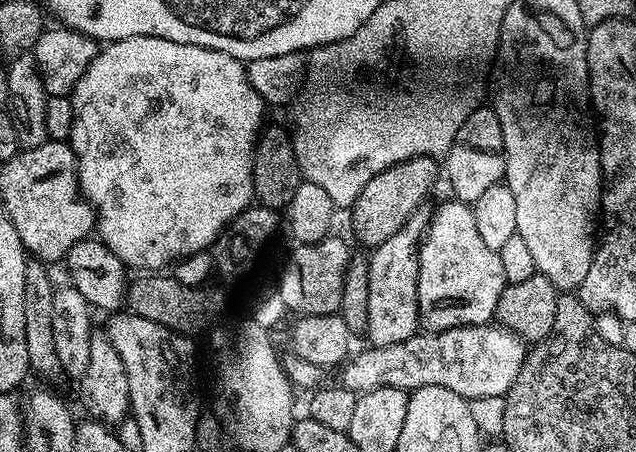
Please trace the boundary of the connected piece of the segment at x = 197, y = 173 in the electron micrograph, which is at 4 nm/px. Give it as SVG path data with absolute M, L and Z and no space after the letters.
M131 36L127 40L111 42L98 49L95 58L87 64L83 76L79 76L71 101L73 123L67 141L77 158L77 187L81 190L81 197L93 207L96 237L107 248L111 248L111 252L115 252L115 256L119 256L119 260L125 263L126 267L133 269L134 266L137 272L161 272L166 269L165 265L168 267L174 260L186 258L188 254L200 250L209 250L222 230L244 210L254 205L253 153L267 122L267 103L259 96L259 92L255 92L255 88L251 88L246 63L240 58L227 56L227 52L219 52L215 48L175 44L175 40L151 36Z

